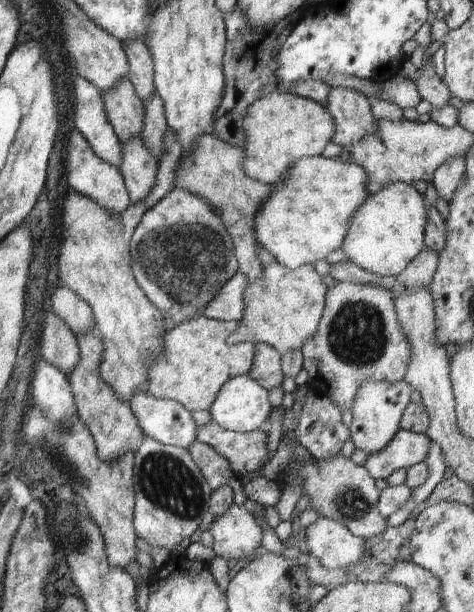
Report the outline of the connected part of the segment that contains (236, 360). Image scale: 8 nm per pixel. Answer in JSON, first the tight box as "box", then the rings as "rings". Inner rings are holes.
{"box":[144,315,255,412],"rings":[[[200,315],[199,317],[194,317],[185,320],[184,322],[178,323],[171,330],[164,332],[162,337],[163,349],[157,354],[157,357],[148,357],[144,363],[147,374],[147,392],[159,399],[170,399],[179,402],[183,407],[186,407],[186,410],[188,410],[188,412],[193,412],[195,410],[208,411],[211,402],[215,401],[217,392],[220,390],[220,387],[231,378],[237,377],[238,375],[247,375],[250,367],[252,366],[253,356],[255,353],[255,346],[252,343],[236,343],[231,345],[227,342],[227,336],[229,334],[232,334],[232,331],[236,330],[236,328],[238,328],[238,325],[238,321],[217,321]]]}

